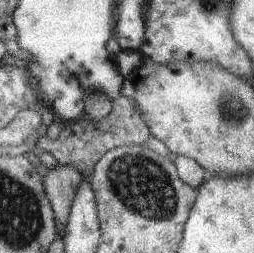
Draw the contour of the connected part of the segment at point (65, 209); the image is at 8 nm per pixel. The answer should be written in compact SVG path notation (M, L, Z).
M58 164L53 168L54 170L49 169L47 176L42 177L43 185L56 222L66 225L76 191L83 181L83 176L73 166Z

